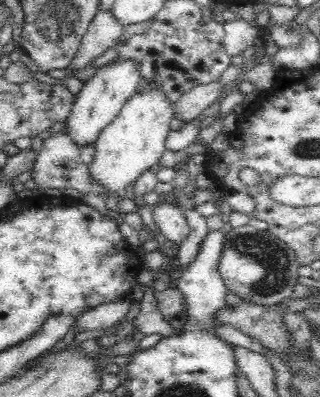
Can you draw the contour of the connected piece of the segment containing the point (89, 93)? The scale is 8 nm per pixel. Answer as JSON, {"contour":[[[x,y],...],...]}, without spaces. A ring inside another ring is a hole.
{"contour":[[[120,57],[102,66],[83,83],[83,88],[75,95],[75,101],[65,127],[67,134],[79,147],[87,143],[95,143],[102,129],[106,128],[112,119],[120,113],[122,105],[136,93],[139,83],[143,80],[139,73],[139,64],[133,59]]]}

